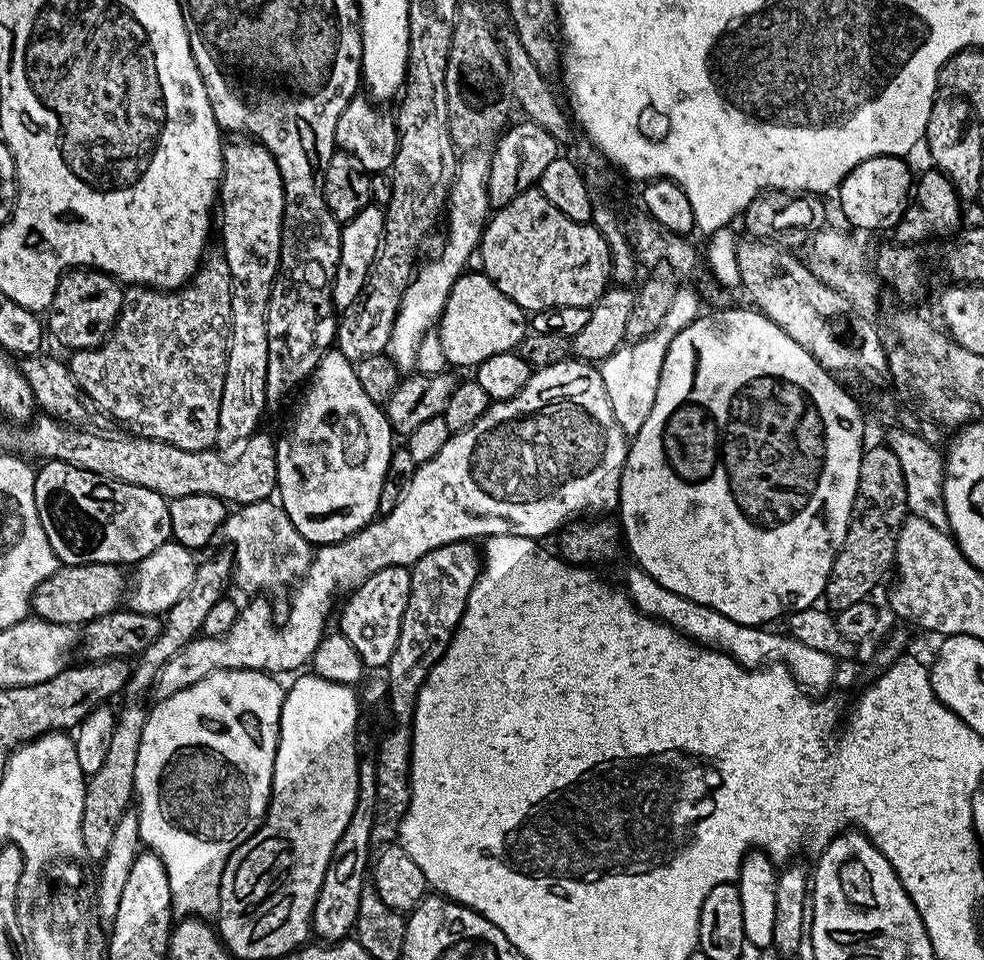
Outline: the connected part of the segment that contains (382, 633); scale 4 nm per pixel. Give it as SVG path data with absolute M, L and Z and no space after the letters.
M395 564L370 574L362 586L358 586L347 597L340 612L338 631L358 650L365 669L383 669L395 652L398 644L398 630L402 630L402 614L406 614L406 602L410 598L411 571L405 565Z

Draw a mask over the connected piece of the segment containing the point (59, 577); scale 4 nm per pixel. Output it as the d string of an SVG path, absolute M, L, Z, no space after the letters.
M69 564L60 566L31 595L31 611L46 622L83 626L121 607L126 596L126 572L119 564Z

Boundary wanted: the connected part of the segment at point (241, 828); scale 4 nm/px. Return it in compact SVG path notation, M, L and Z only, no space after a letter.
M229 668L226 672L215 672L202 678L202 682L194 682L194 686L190 686L186 690L178 690L178 694L153 703L154 706L151 705L146 722L142 726L142 738L138 742L138 756L132 775L134 814L138 818L141 841L151 851L157 852L166 866L172 895L172 911L177 917L212 918L219 913L220 883L226 862L230 858L230 854L234 854L234 850L239 844L246 842L246 838L250 838L260 829L264 815L268 813L268 799L272 796L274 754L280 737L280 715L285 694L282 684L280 688L280 684L276 680L279 679L275 675L266 672L251 672L245 668Z

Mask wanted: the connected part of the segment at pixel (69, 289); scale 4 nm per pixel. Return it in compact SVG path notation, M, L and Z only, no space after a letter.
M73 268L60 277L52 304L46 309L46 328L68 350L97 348L107 340L116 325L124 301L124 288L115 276L96 268Z

